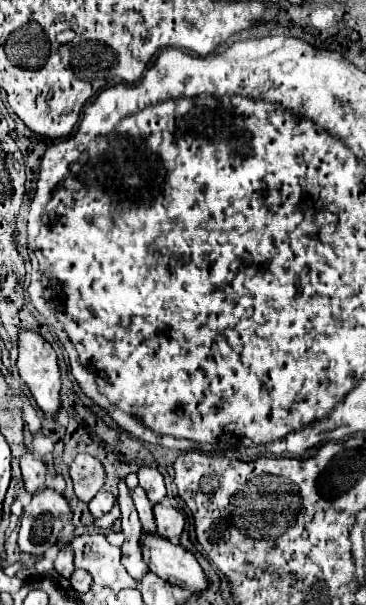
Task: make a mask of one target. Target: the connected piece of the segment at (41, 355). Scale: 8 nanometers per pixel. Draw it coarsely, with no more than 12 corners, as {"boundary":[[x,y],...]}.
{"boundary":[[35,331],[19,333],[17,369],[51,421],[61,407],[55,349]]}

